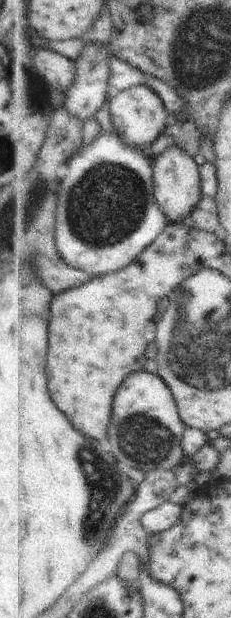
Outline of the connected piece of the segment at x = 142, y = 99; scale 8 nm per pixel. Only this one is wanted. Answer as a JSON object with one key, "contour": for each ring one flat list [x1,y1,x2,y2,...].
{"contour":[[138,85,130,87,128,90,117,92,109,103,111,120,114,124,115,131,119,133,121,139,131,147,151,151,153,145,165,135,170,123,170,111,165,106,165,101,159,97,157,91,153,91,147,85]]}

